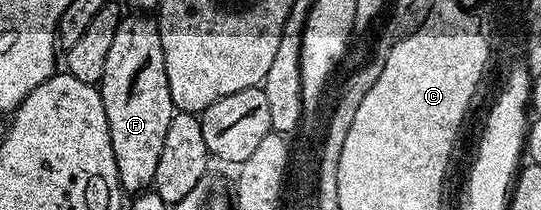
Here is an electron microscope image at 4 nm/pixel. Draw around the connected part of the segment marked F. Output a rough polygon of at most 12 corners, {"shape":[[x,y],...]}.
{"shape":[[153,17],[118,23],[100,89],[122,189],[176,113]]}

